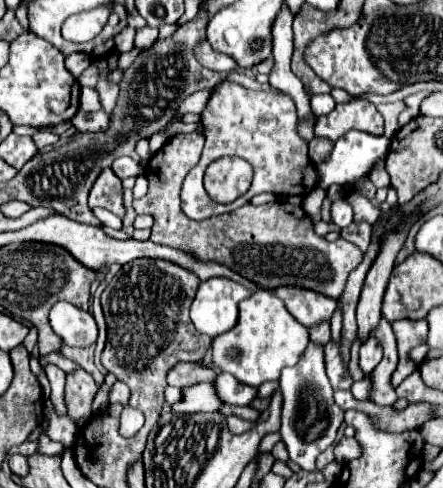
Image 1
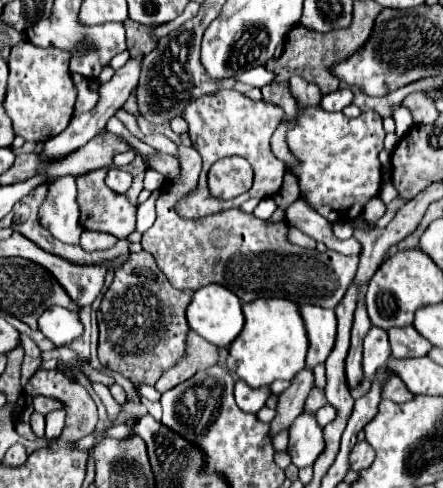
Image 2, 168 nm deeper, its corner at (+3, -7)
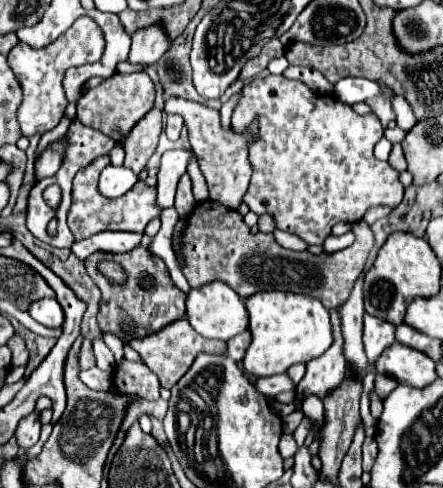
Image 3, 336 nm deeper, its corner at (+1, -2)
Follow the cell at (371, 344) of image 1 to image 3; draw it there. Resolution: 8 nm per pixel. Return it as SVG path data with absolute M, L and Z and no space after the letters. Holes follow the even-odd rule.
M365 315L365 331L363 331L363 343L365 353L369 359L369 365L375 365L375 359L395 343L395 325L377 319L373 315Z

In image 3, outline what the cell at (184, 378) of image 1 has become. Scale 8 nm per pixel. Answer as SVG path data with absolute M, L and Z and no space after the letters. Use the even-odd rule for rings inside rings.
M179 319L171 325L167 325L165 329L149 335L149 337L143 337L143 339L135 339L131 341L131 347L145 359L147 367L159 377L161 381L161 387L165 389L171 389L191 367L191 363L195 361L195 357L199 353L219 353L223 355L223 351L227 351L227 343L223 341L215 341L215 339L207 339L207 337L201 337L193 327L191 323L187 323L187 319Z

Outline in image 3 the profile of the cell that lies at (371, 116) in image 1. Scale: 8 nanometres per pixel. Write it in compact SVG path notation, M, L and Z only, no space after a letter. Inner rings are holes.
M267 75L253 79L243 87L243 97L233 111L231 127L235 127L235 131L245 131L255 117L259 117L259 139L253 141L249 149L253 177L243 201L257 215L271 213L277 229L291 231L309 245L321 245L335 223L355 223L363 219L365 211L373 205L395 207L401 203L403 185L397 179L399 173L389 163L377 161L373 155L375 143L383 137L383 127L375 113L359 115L347 103L341 103L331 95L313 93L301 81L283 75Z

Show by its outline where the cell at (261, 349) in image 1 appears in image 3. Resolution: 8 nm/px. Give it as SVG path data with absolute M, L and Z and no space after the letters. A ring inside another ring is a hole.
M263 291L251 295L245 301L245 307L249 311L251 345L245 353L243 367L255 377L285 373L295 363L307 363L319 357L333 343L329 311L315 297L285 291Z

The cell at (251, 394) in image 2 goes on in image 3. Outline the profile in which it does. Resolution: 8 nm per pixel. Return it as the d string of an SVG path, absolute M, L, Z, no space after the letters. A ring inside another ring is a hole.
M283 373L283 375L271 375L271 377L261 377L255 381L255 389L267 397L275 397L281 391L293 391L295 383Z

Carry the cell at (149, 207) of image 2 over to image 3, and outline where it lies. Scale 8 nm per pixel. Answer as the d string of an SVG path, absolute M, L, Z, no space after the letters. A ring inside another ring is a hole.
M165 151L161 155L161 165L157 173L157 201L155 207L167 209L173 207L175 189L179 183L179 177L187 171L189 153L187 151Z

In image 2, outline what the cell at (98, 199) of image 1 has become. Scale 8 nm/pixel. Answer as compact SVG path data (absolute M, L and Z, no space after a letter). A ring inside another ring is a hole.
M97 168L77 176L77 204L81 212L79 224L85 230L99 230L99 232L113 234L117 238L127 238L135 230L137 208L127 200L127 196L109 192L109 188L105 188L105 174L107 174L107 168Z

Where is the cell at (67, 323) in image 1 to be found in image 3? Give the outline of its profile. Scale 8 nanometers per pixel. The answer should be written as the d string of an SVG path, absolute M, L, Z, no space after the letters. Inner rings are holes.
M41 299L29 307L29 315L49 329L57 329L65 323L65 313L57 299Z

